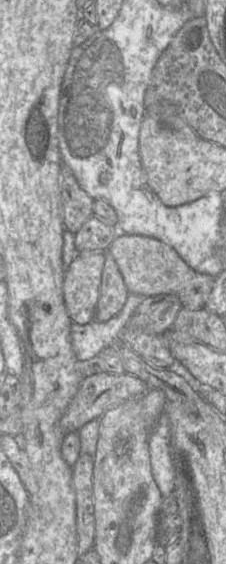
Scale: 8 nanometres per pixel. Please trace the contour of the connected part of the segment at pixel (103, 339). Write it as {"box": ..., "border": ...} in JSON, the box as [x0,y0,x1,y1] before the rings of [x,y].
{"box":[70,293,146,361],"border":[[[129,293],[123,308],[114,317],[112,317],[106,322],[99,322],[95,319],[86,325],[79,325],[72,322],[70,336],[72,349],[75,353],[76,358],[79,361],[90,360],[96,357],[103,349],[120,340],[120,336],[124,326],[127,324],[130,317],[133,315],[137,306],[145,298],[146,297],[142,295]]]}

